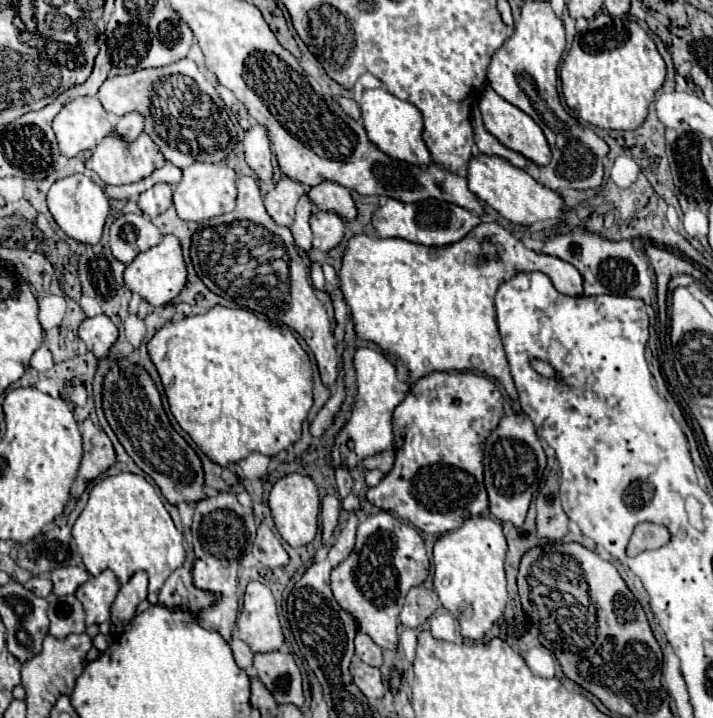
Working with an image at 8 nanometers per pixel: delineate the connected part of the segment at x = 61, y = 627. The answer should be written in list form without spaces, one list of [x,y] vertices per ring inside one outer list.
[[[75,595],[49,597],[49,635],[61,639],[69,633],[85,633],[85,611]]]

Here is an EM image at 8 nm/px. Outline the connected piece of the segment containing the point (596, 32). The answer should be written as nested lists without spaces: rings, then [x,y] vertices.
[[[599,13],[585,33],[575,35],[559,71],[565,103],[581,119],[601,129],[637,129],[665,81],[665,61],[655,41],[637,21],[625,21]]]

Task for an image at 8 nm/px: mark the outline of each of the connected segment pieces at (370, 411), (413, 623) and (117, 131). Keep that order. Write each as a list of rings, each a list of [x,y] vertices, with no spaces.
[[[361,347],[361,349],[357,349],[353,363],[355,363],[355,371],[357,371],[355,401],[361,401],[363,405],[353,405],[351,419],[339,431],[339,435],[335,439],[335,449],[333,449],[333,463],[347,465],[347,467],[359,465],[363,457],[373,455],[377,451],[393,449],[391,415],[393,415],[393,409],[405,399],[405,393],[409,391],[409,385],[397,379],[395,367],[387,361],[387,357],[383,353],[373,351],[369,347]]]
[[[423,585],[413,587],[405,597],[405,605],[401,609],[399,621],[405,627],[419,627],[435,613],[437,607],[439,607],[439,597],[435,591],[425,589]]]
[[[129,113],[129,115],[123,115],[123,117],[121,117],[121,121],[117,123],[117,127],[113,129],[111,135],[121,137],[121,139],[127,141],[127,143],[133,143],[133,141],[143,133],[141,125],[143,125],[141,115],[139,115],[139,113]]]

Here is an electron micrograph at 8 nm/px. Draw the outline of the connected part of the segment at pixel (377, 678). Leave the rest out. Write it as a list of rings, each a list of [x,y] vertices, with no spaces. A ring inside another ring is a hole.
[[[353,657],[351,665],[349,665],[349,671],[353,675],[355,685],[361,689],[361,693],[369,701],[383,697],[385,689],[383,689],[383,681],[381,681],[381,675],[379,675],[379,669],[377,667],[365,665],[359,657]]]

